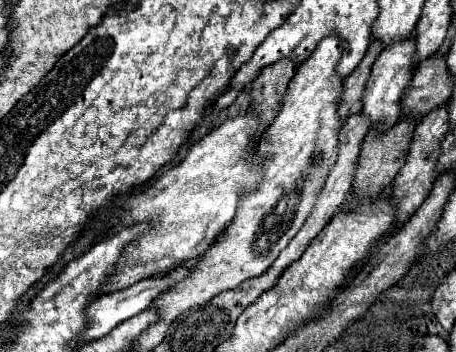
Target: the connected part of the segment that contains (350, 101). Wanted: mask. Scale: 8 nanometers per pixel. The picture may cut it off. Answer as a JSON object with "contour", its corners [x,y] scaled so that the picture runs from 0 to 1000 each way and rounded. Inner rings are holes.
{"contour":[[[814,114],[800,165],[787,176],[787,188],[774,199],[774,210],[765,222],[752,227],[752,267],[748,267],[748,295],[739,301],[739,324],[748,330],[748,341],[757,347],[765,330],[787,324],[792,318],[792,278],[796,278],[796,256],[800,239],[809,227],[814,210],[814,188],[822,176],[822,165],[836,153],[840,125],[831,114]]]}

